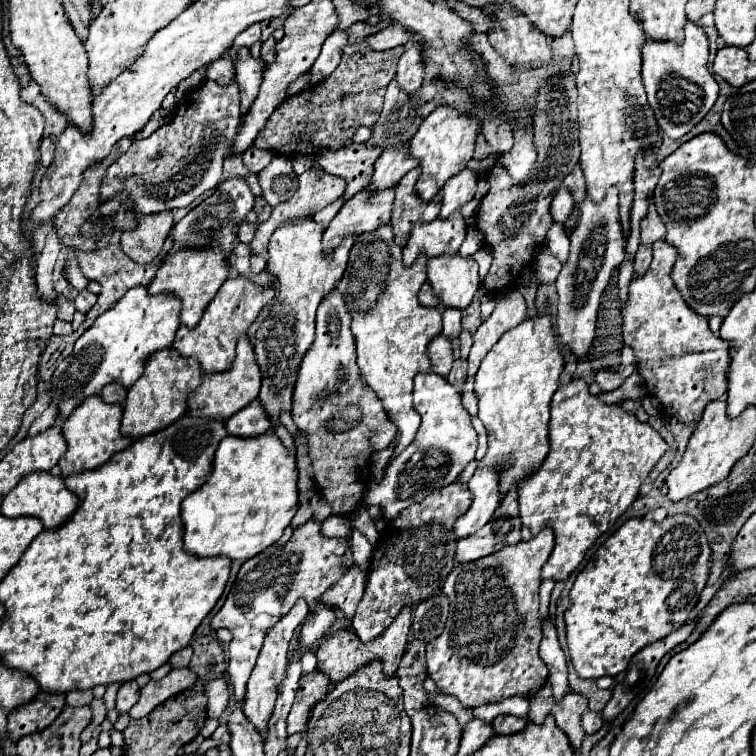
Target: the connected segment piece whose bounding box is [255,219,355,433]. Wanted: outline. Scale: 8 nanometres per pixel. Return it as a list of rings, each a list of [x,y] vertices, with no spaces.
[[[305,219],[277,227],[269,241],[267,271],[271,277],[275,277],[275,283],[279,287],[275,303],[269,311],[269,319],[263,321],[263,325],[255,333],[255,357],[263,375],[263,385],[257,399],[271,421],[271,433],[279,423],[281,411],[291,411],[293,387],[299,375],[299,365],[307,349],[311,347],[315,335],[315,311],[323,297],[339,285],[349,261],[349,251],[355,243],[355,239],[351,239],[349,235],[335,249],[335,255],[331,255],[331,259],[323,259],[321,235],[323,227],[317,225],[313,219]]]

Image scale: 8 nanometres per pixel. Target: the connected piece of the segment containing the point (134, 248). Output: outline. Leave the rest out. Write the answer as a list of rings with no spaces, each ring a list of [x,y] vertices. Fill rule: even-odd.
[[[159,211],[149,215],[137,217],[137,227],[133,231],[121,231],[121,247],[123,251],[137,263],[151,263],[161,245],[165,243],[171,227],[173,227],[173,213]]]

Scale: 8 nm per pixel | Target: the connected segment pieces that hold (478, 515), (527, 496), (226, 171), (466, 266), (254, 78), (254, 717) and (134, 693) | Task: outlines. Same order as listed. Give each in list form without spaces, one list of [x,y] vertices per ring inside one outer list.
[[[481,467],[475,471],[475,475],[469,481],[469,491],[473,493],[473,503],[471,503],[467,515],[461,515],[453,525],[453,533],[457,539],[473,535],[493,517],[493,511],[499,505],[499,487],[497,485],[499,485],[499,481],[497,481],[495,469]]]
[[[577,379],[567,385],[561,385],[551,401],[551,419],[549,419],[549,455],[543,465],[525,481],[519,483],[519,519],[523,525],[537,535],[541,529],[551,527],[555,533],[555,547],[551,557],[543,565],[541,579],[553,579],[555,583],[565,581],[573,569],[583,561],[587,549],[593,541],[609,529],[617,517],[631,507],[639,495],[641,483],[647,479],[651,469],[669,449],[661,435],[649,425],[635,419],[635,415],[625,413],[619,405],[599,403],[587,391],[587,383]]]
[[[235,153],[231,157],[225,157],[225,163],[223,163],[223,179],[231,179],[235,175],[239,177],[245,177],[249,171],[245,169],[243,161],[241,161],[241,153]]]
[[[451,255],[429,259],[427,273],[441,307],[465,311],[471,305],[479,289],[477,263],[471,257]]]
[[[243,49],[239,53],[235,69],[237,69],[237,83],[241,89],[241,115],[245,115],[251,109],[251,105],[259,93],[263,69],[261,69],[261,63],[257,59],[253,59],[247,49]]]
[[[299,599],[299,603],[295,603],[295,607],[291,607],[291,611],[281,617],[267,633],[263,649],[257,657],[257,665],[247,681],[247,695],[245,695],[245,705],[243,711],[247,715],[247,719],[255,725],[255,729],[259,731],[259,735],[265,739],[267,737],[267,723],[271,719],[271,713],[275,709],[275,699],[277,699],[277,687],[279,683],[285,679],[285,671],[287,671],[287,649],[289,649],[289,641],[295,635],[295,629],[305,621],[307,617],[307,603],[303,603],[303,599]]]
[[[127,681],[117,691],[117,713],[129,713],[129,709],[139,701],[137,681]]]

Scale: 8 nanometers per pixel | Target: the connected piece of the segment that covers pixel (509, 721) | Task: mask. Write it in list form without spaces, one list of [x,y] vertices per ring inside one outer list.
[[[501,715],[501,717],[497,717],[491,725],[493,725],[493,731],[495,731],[497,735],[513,735],[515,731],[521,731],[521,729],[527,725],[527,721],[521,719],[521,717]]]

